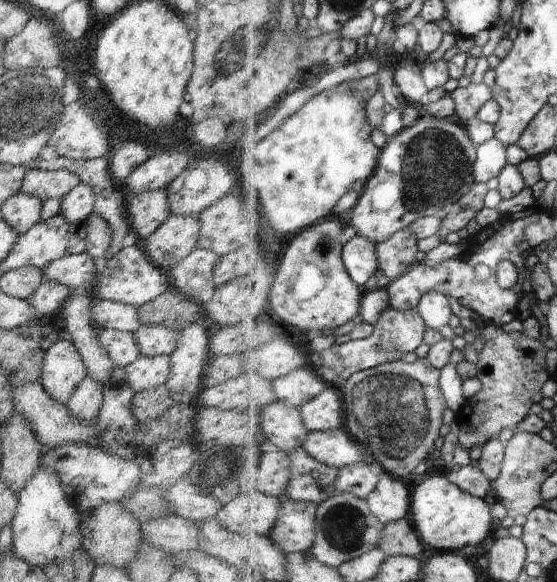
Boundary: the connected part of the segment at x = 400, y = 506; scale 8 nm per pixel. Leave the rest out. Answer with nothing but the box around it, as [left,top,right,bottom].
[366,469,412,525]

